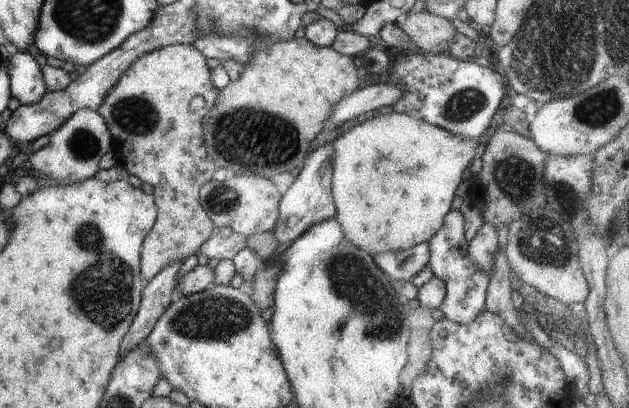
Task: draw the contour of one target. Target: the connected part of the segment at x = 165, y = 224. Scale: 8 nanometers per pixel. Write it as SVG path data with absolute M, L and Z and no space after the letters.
M173 43L140 56L123 71L95 110L111 133L113 151L119 155L119 164L129 175L137 177L140 182L147 182L153 189L156 219L140 246L140 276L148 281L169 263L195 255L214 227L198 201L198 190L204 182L211 180L215 172L213 162L205 156L201 122L214 105L218 90L211 82L210 69L204 59L196 48L183 43Z

